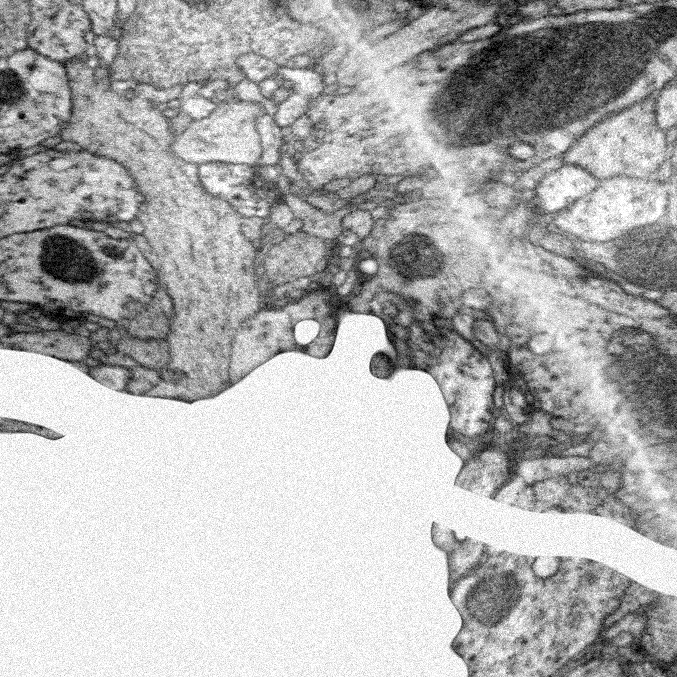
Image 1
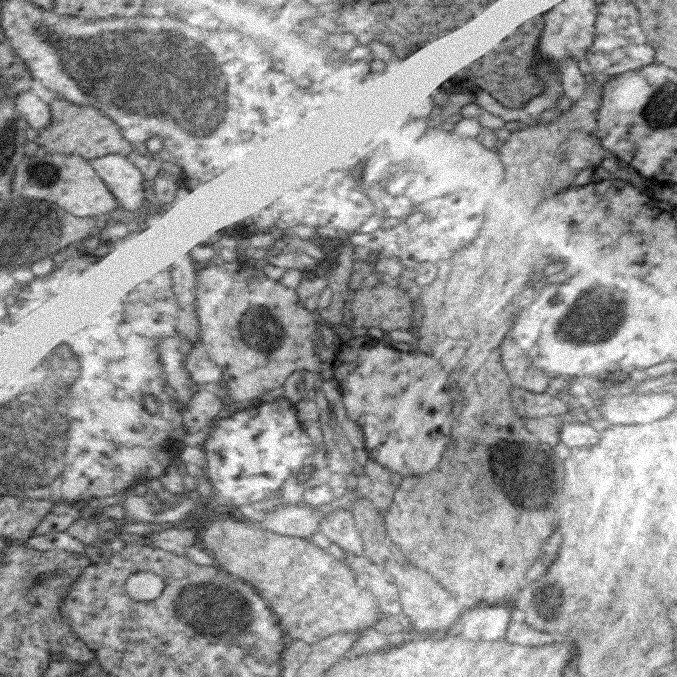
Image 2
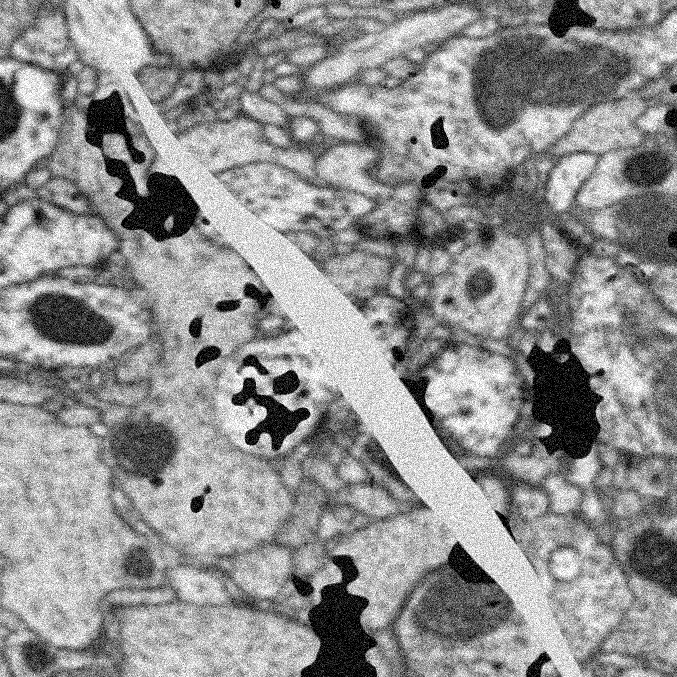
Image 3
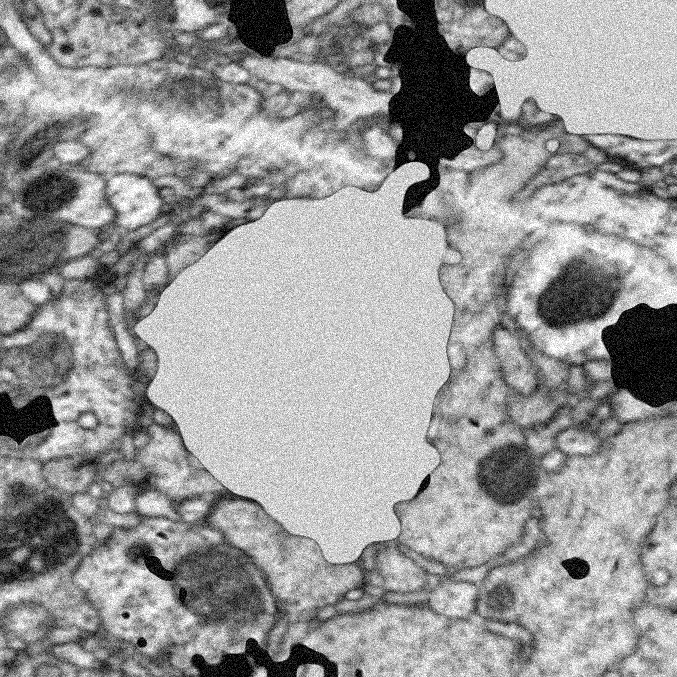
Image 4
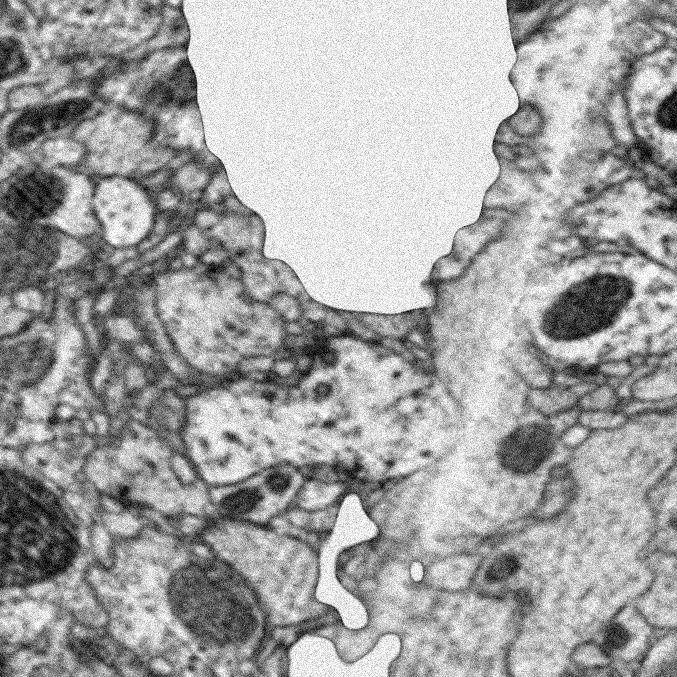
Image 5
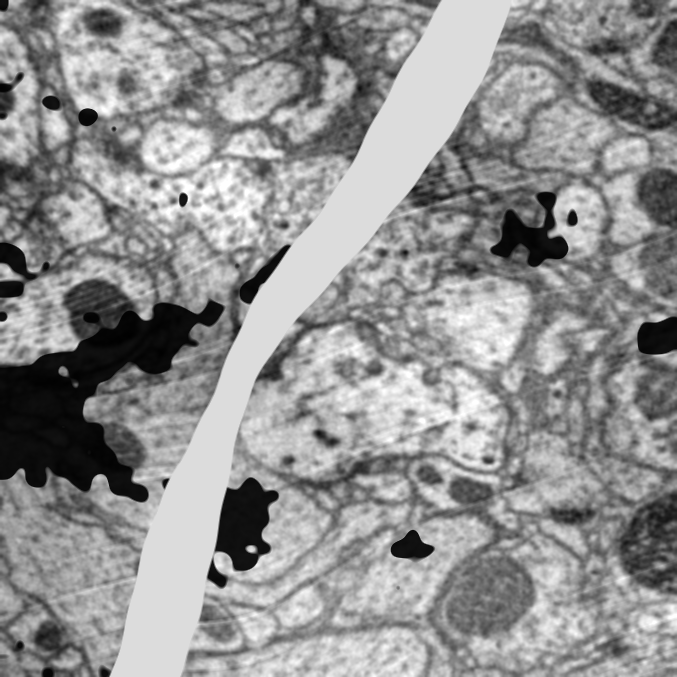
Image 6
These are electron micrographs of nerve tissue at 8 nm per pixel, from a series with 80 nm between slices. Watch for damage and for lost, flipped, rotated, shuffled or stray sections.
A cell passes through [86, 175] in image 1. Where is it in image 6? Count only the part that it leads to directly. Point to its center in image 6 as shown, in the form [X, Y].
[80, 215]

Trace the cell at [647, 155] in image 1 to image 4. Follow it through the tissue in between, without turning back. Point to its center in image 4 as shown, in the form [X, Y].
[122, 150]

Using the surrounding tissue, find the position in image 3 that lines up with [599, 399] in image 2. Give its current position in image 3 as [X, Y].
[66, 384]

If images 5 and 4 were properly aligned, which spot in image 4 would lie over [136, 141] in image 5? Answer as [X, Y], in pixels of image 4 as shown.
[151, 143]

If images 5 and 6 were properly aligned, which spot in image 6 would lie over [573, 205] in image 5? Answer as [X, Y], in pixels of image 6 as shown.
[123, 203]

